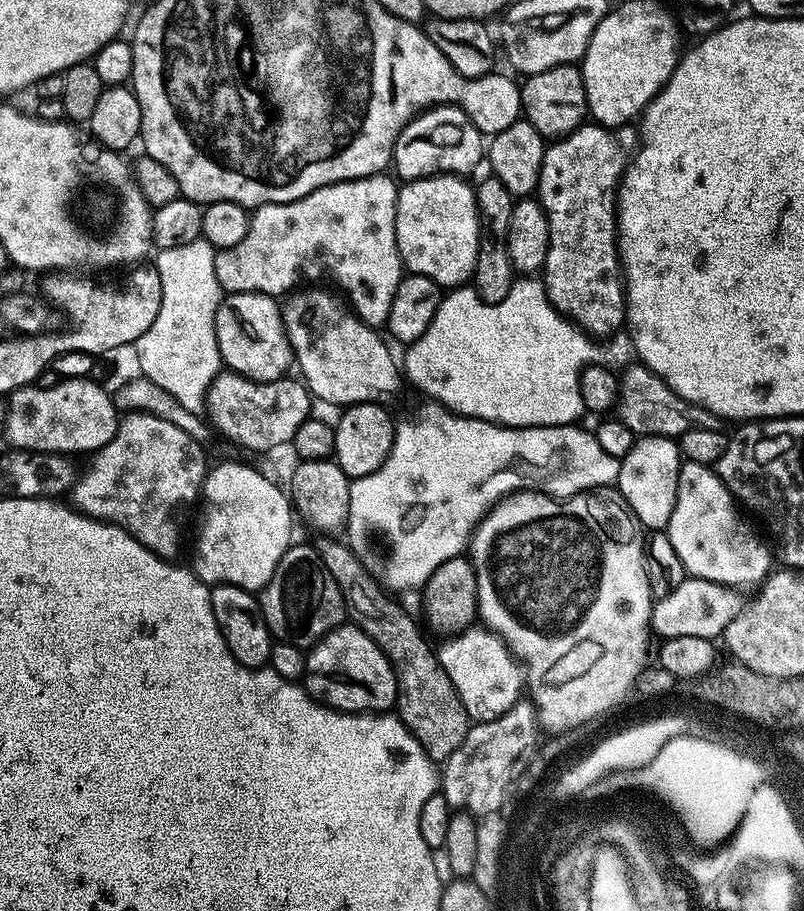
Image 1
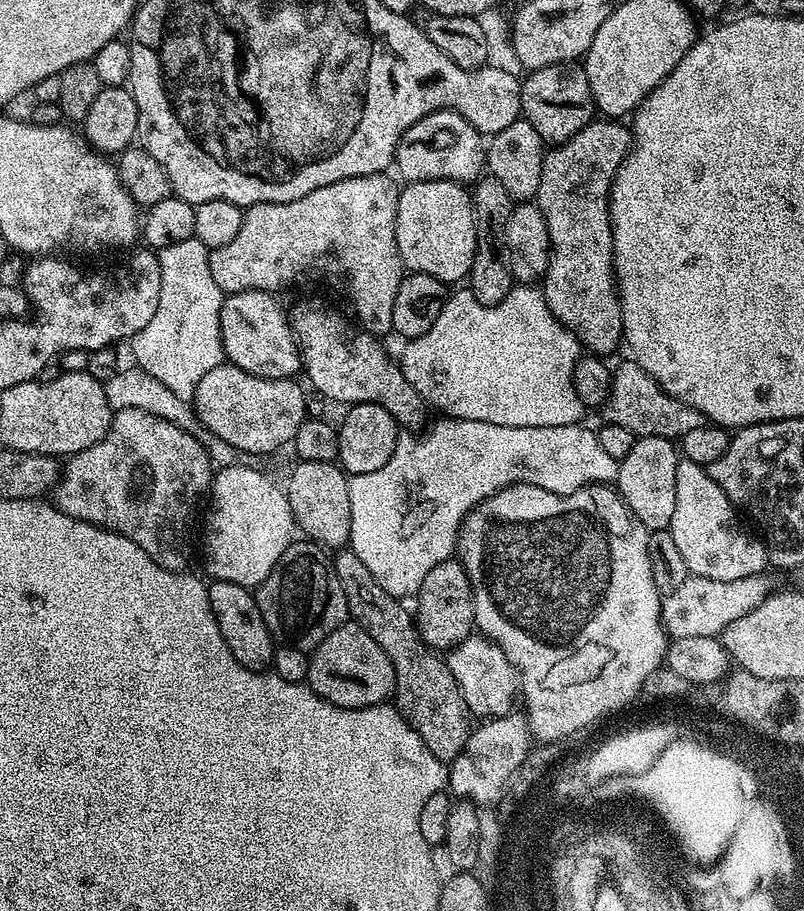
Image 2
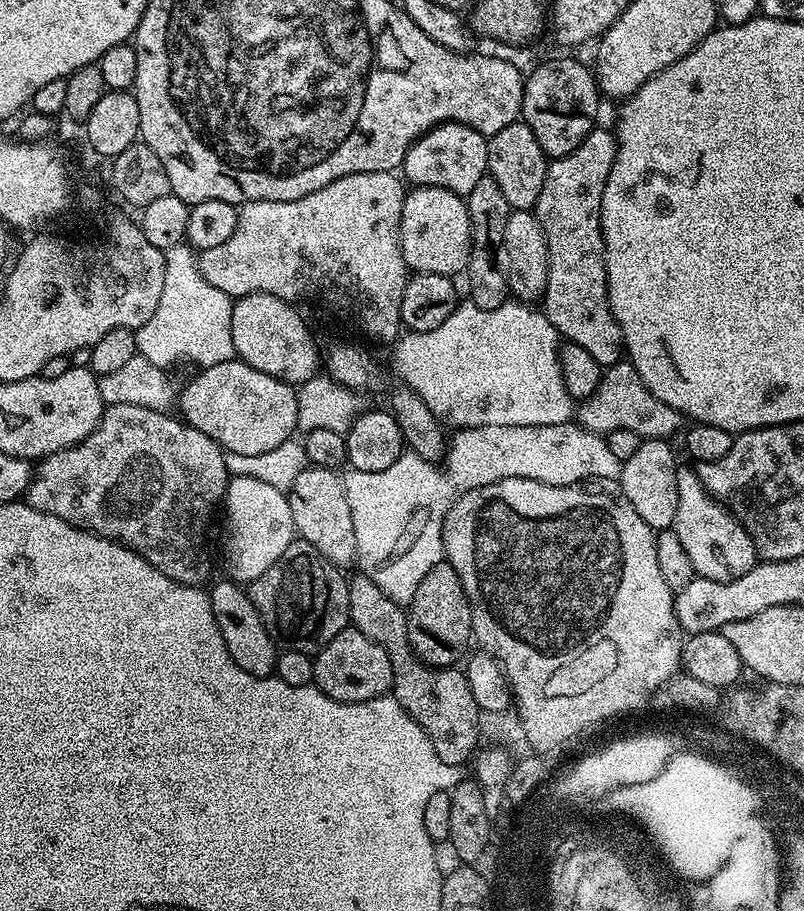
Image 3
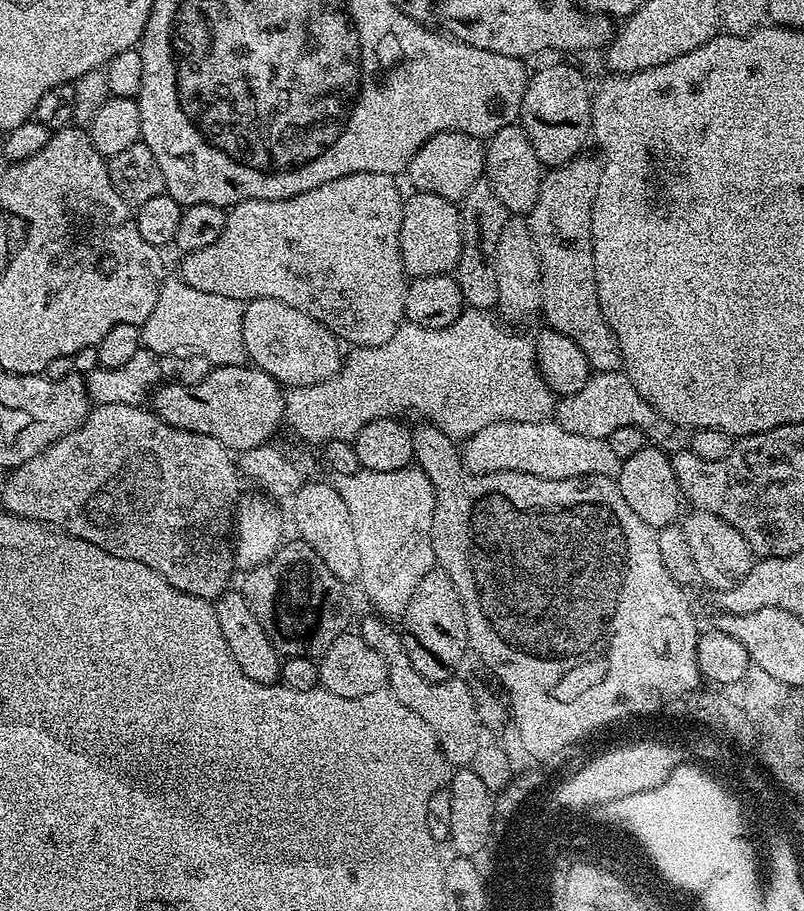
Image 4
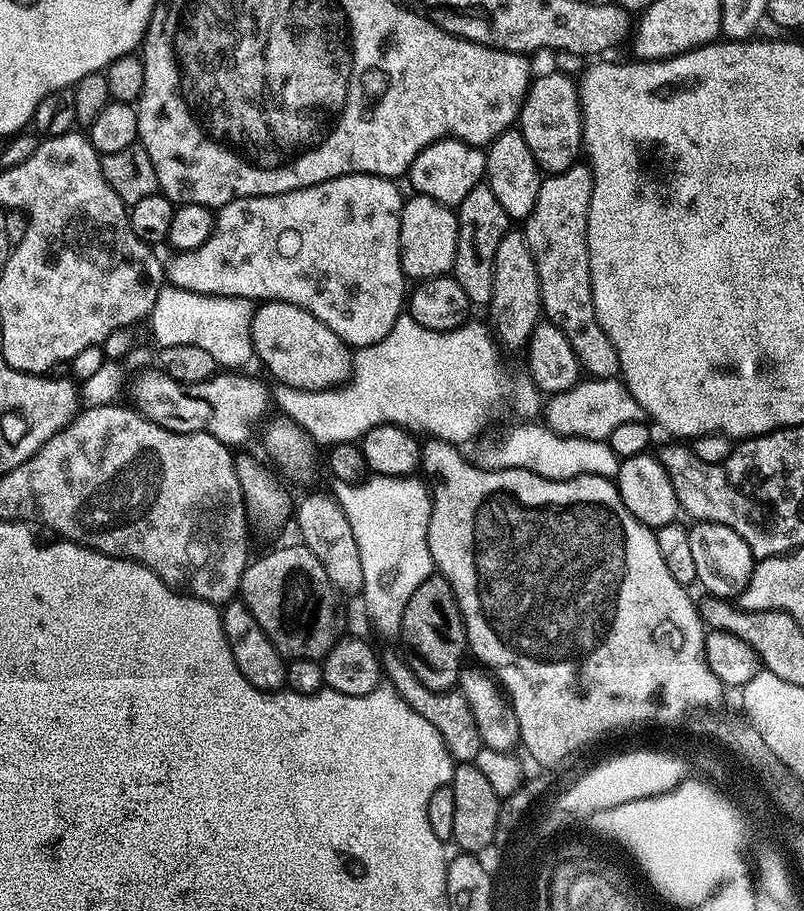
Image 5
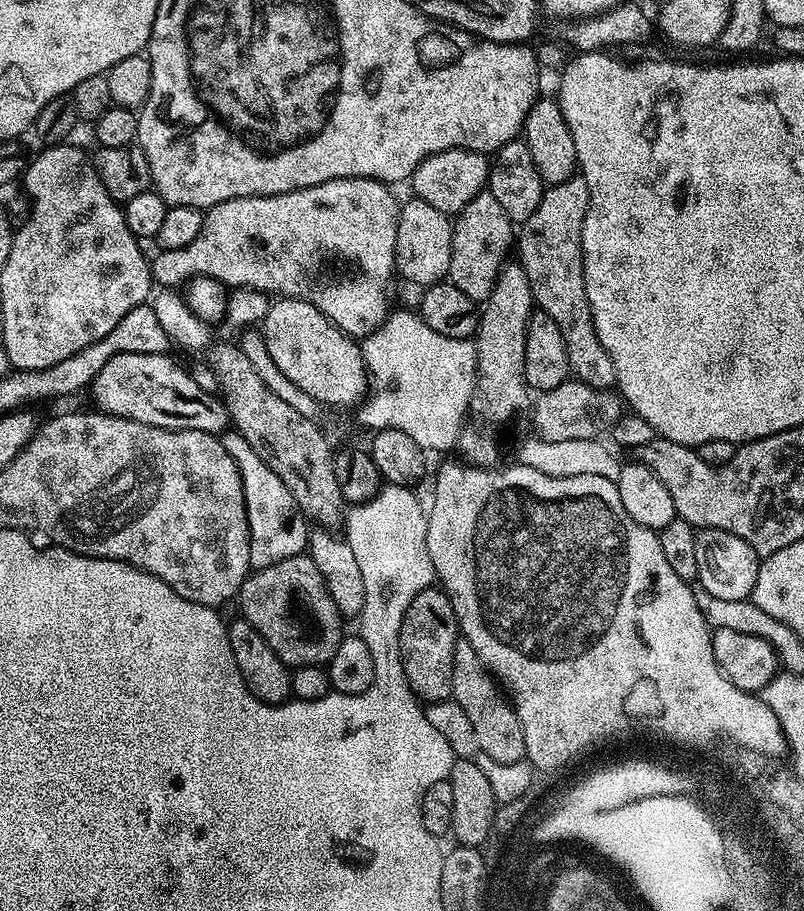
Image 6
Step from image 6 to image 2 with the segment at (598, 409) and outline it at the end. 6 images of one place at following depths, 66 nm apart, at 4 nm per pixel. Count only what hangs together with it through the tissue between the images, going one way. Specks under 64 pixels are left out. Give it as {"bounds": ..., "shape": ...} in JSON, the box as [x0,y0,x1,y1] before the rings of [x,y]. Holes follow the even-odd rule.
{"bounds":[602,358,706,442],"shape":[[[625,358],[620,365],[615,365],[612,373],[612,393],[608,395],[608,401],[604,403],[602,415],[604,415],[602,418],[604,424],[625,427],[637,438],[653,436],[673,442],[679,441],[681,436],[706,422],[701,412],[694,410],[694,406],[686,406],[686,402],[678,402],[678,398],[666,394],[666,390],[662,390],[662,386],[658,386],[658,382],[654,382],[654,378],[650,378],[650,374],[646,374],[646,370],[642,370],[642,366],[638,366],[631,358]]]}

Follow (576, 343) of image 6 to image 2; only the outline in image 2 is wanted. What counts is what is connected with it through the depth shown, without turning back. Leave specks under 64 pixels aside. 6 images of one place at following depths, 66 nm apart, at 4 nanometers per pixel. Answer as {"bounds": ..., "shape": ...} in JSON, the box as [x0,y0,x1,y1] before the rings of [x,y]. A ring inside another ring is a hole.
{"bounds":[534,118,632,358],"shape":[[[594,118],[590,121],[587,126],[585,126],[582,130],[578,130],[578,134],[574,134],[574,138],[570,138],[565,142],[565,144],[557,144],[555,146],[549,147],[544,154],[544,161],[542,162],[542,182],[538,182],[538,190],[536,191],[534,197],[534,203],[537,207],[540,208],[542,218],[545,220],[546,230],[549,231],[549,262],[547,272],[542,277],[542,291],[544,293],[544,301],[546,302],[546,306],[550,306],[550,314],[554,314],[554,318],[558,318],[558,322],[562,322],[562,326],[566,326],[570,331],[575,334],[576,339],[580,341],[581,345],[591,355],[598,356],[601,358],[608,358],[608,355],[611,354],[612,351],[615,350],[616,347],[621,347],[622,341],[624,340],[624,323],[622,322],[622,310],[620,309],[620,293],[616,286],[616,273],[612,266],[612,219],[610,218],[610,214],[608,213],[608,196],[612,193],[612,183],[614,182],[614,178],[616,177],[616,172],[622,166],[622,162],[626,157],[628,157],[628,150],[632,147],[632,129],[629,127],[627,123],[621,122],[616,118]]]}

